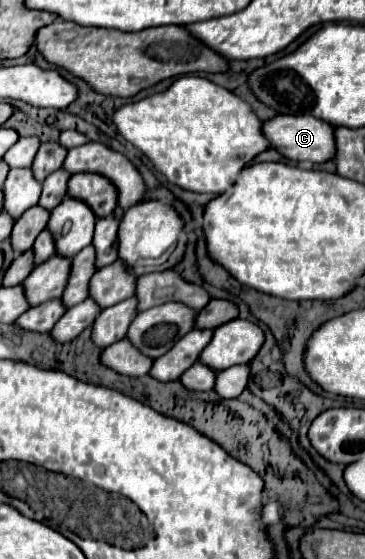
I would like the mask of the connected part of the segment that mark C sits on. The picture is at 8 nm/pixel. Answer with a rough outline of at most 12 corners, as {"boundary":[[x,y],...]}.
{"boundary":[[275,116],[267,140],[285,158],[335,158],[335,126],[319,118]]}

